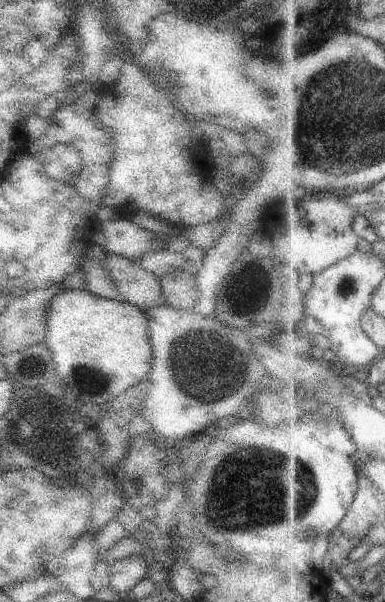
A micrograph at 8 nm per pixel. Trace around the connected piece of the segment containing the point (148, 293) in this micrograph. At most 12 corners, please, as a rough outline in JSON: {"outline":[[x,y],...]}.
{"outline":[[105,252],[124,301],[146,311],[165,303],[161,278],[140,261]]}

